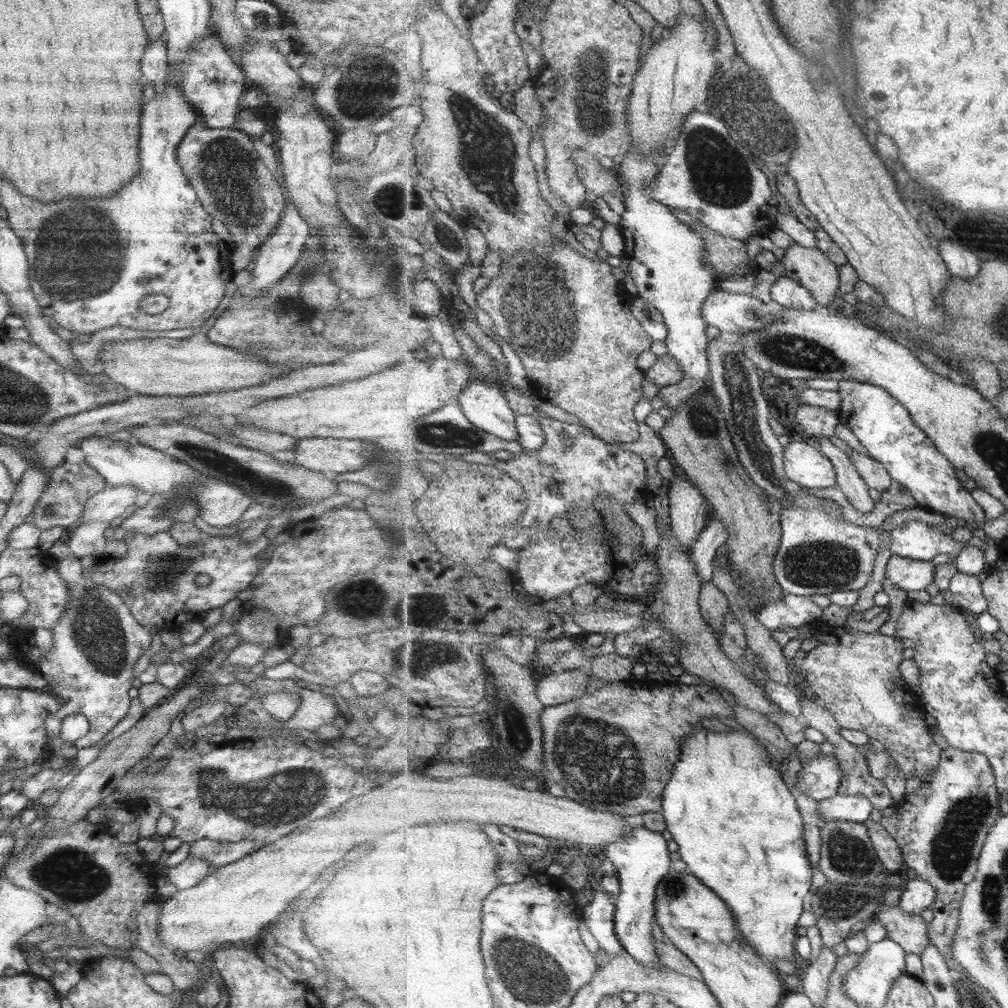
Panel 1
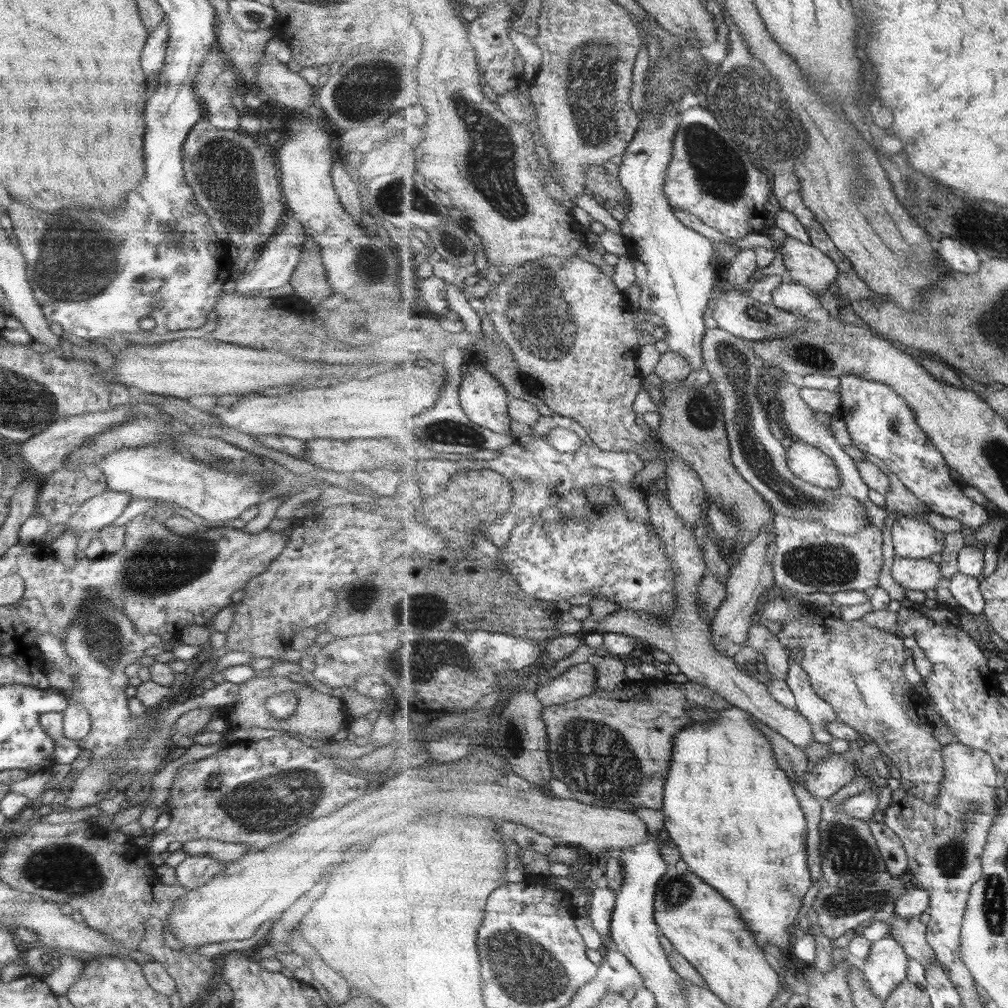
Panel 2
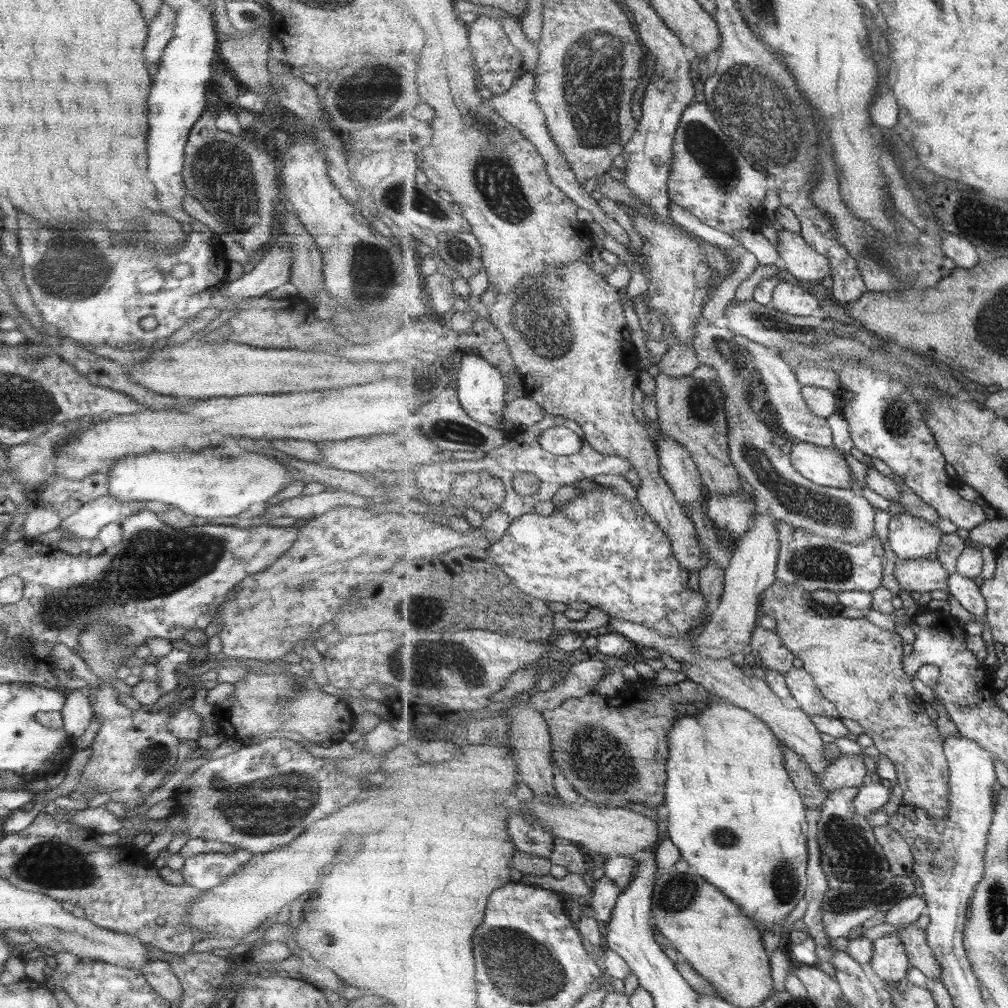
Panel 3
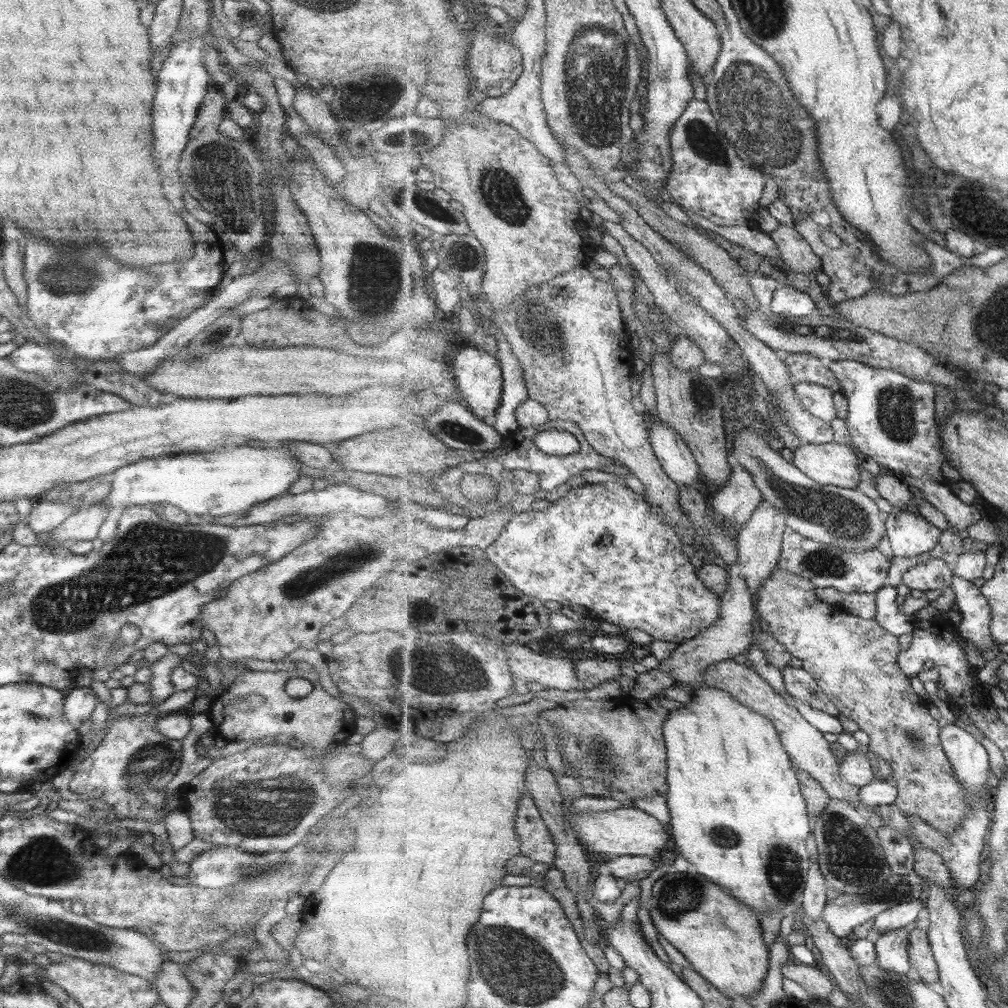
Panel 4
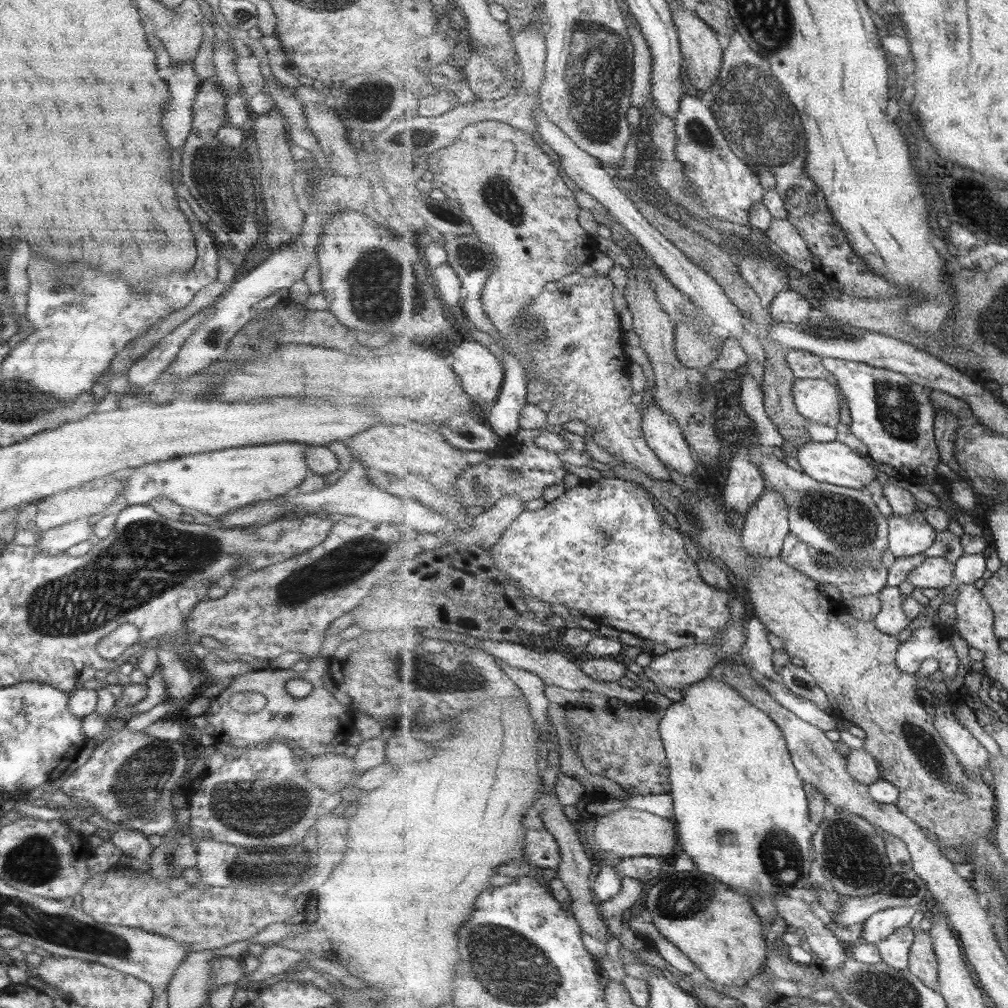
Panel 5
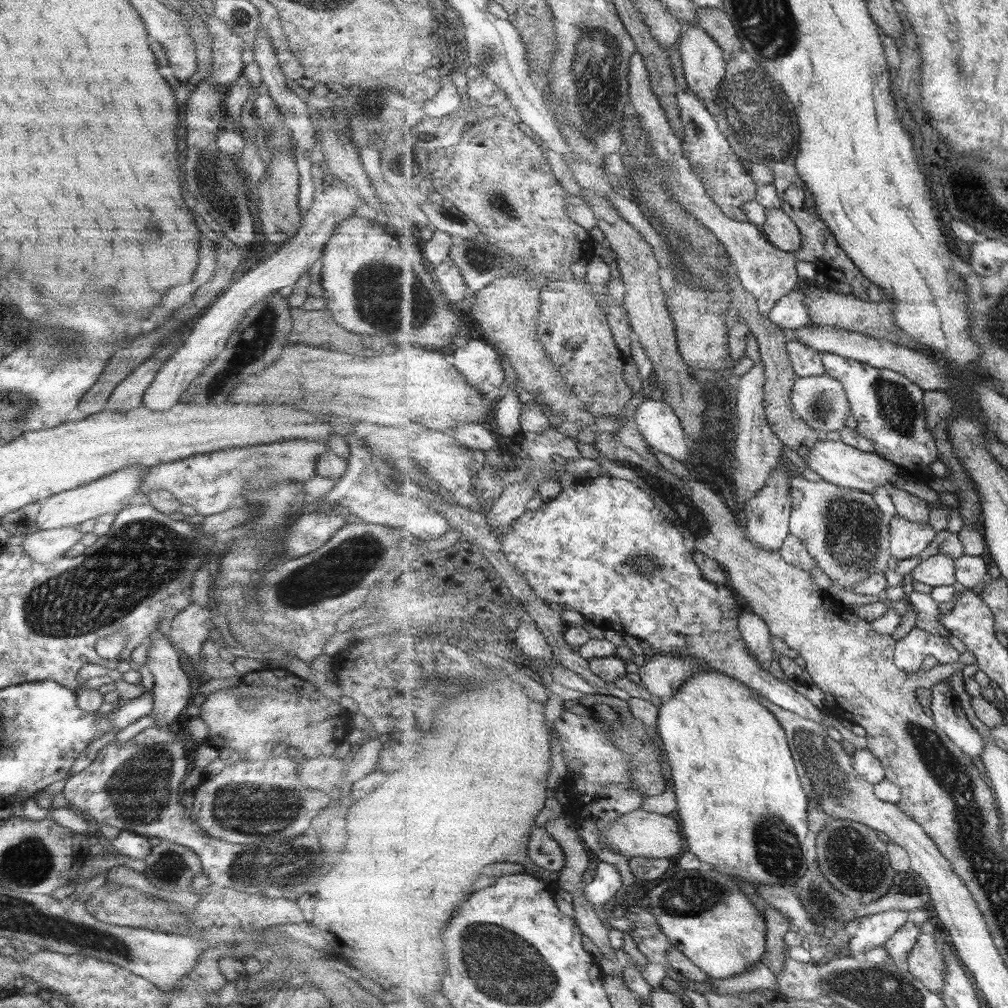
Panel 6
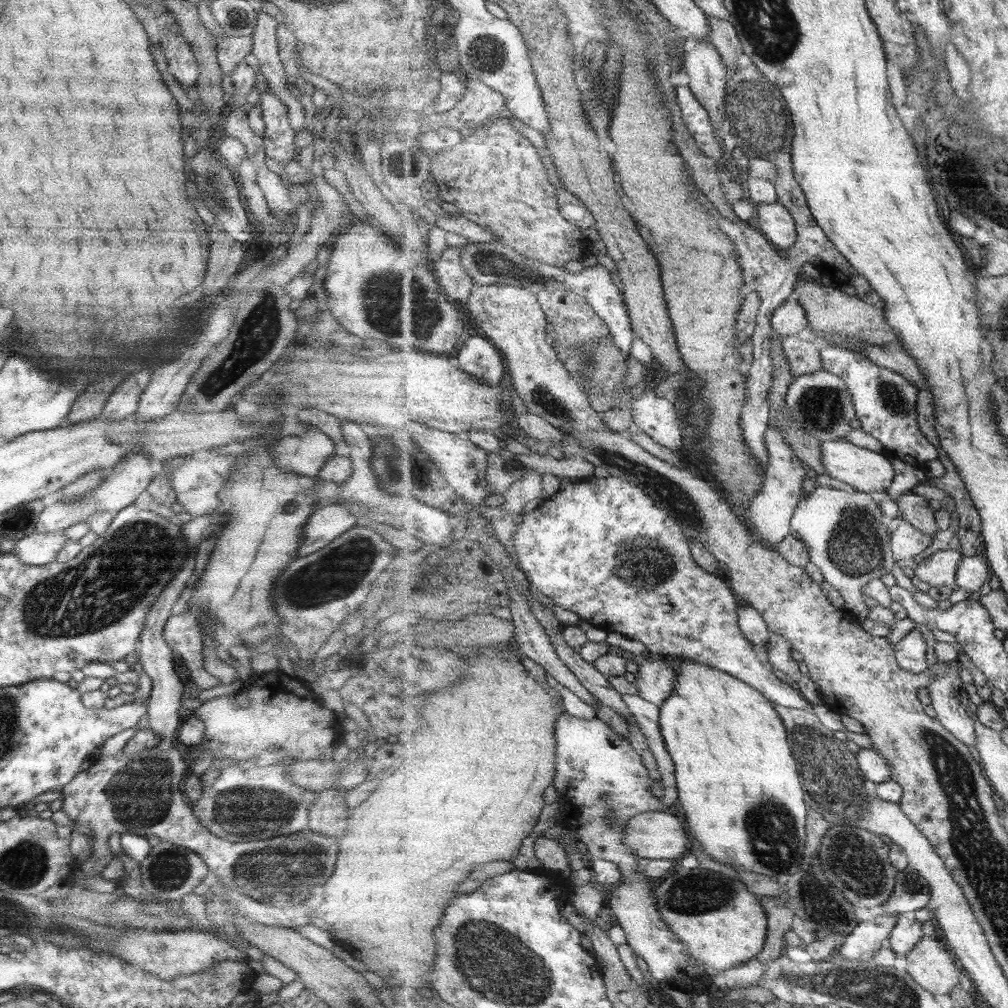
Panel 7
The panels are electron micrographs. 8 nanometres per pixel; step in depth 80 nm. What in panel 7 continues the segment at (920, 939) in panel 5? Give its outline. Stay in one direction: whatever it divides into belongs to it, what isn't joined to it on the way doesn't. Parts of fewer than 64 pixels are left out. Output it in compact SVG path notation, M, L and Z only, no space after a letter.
M925 935L906 958L908 973L929 992L949 995L960 985L957 959L936 935Z

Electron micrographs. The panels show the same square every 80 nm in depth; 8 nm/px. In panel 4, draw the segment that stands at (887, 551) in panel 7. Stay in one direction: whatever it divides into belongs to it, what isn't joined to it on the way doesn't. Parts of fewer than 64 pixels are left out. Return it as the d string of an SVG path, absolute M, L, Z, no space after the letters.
M741 427L734 434L735 442L730 447L730 463L749 469L761 489L764 501L773 503L786 516L788 526L807 539L823 545L835 545L845 552L861 553L879 546L887 537L887 513L882 513L873 498L859 491L835 485L822 485L798 466L787 462L781 454L771 449L768 438L757 434L752 427Z

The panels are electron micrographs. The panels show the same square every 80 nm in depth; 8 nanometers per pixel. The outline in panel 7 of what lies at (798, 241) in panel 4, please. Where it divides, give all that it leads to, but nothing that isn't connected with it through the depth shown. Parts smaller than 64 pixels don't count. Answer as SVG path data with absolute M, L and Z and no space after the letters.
M780 201L758 203L758 224L761 234L779 251L786 252L796 243L798 234L794 216Z

